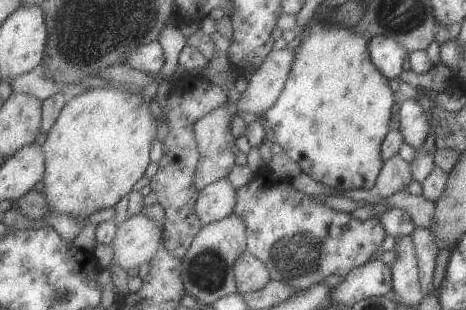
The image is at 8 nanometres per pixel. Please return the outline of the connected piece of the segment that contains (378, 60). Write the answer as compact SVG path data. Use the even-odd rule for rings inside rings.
M375 35L369 38L369 55L373 65L383 73L387 79L399 78L403 71L403 63L409 51L395 41L393 37Z

